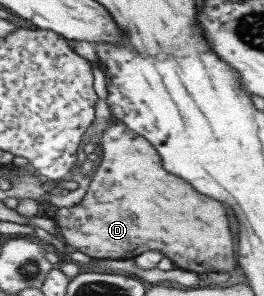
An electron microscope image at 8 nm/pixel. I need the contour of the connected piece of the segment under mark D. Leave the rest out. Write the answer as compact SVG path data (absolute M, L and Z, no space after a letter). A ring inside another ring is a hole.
M120 121L110 122L104 129L100 146L102 159L80 202L70 207L50 210L50 216L55 226L58 226L68 250L77 250L93 260L133 259L146 250L158 250L168 260L172 260L174 268L200 274L212 271L229 273L236 266L230 222L222 204L206 198L204 194L196 194L190 184L164 170L161 158L153 146L142 136L128 130Z

